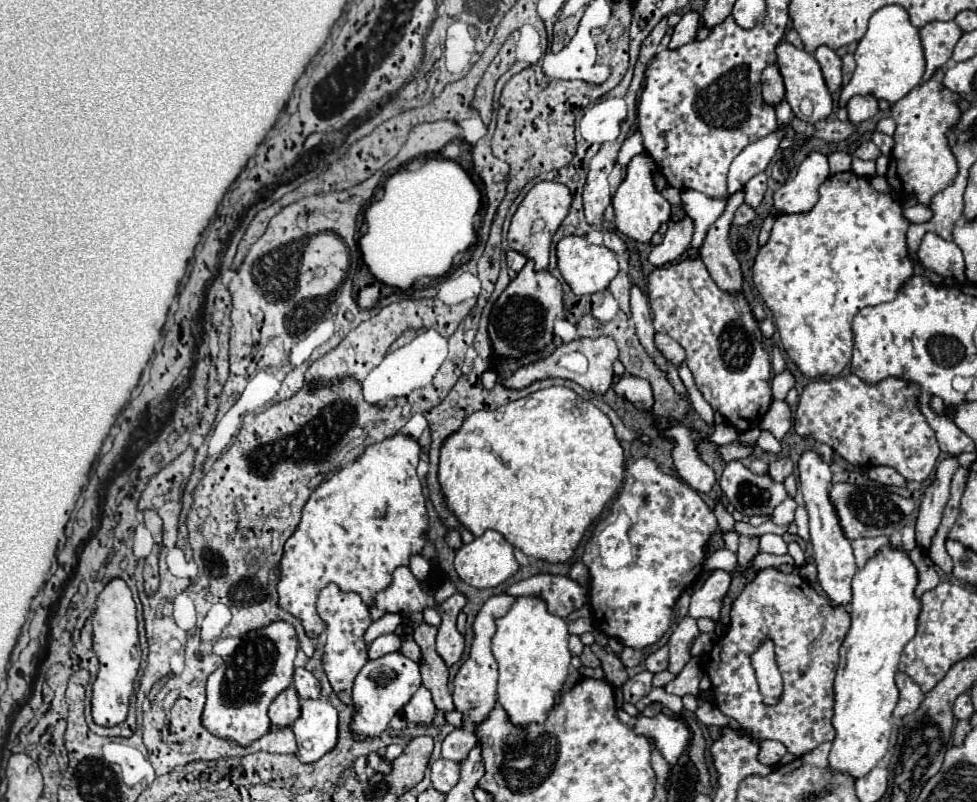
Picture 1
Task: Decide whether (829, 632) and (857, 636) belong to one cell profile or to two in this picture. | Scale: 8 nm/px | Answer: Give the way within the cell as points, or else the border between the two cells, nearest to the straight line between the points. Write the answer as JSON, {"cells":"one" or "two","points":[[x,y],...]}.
{"cells":"two","points":[[834,713],[833,686],[837,666],[839,663],[839,650],[851,627],[851,617],[849,614],[848,606]]}

